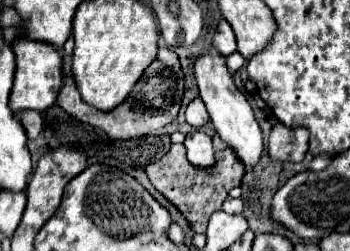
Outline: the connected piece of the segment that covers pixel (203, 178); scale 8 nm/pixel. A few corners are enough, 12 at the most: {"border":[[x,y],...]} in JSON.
{"border":[[214,138],[214,168],[188,164],[182,144],[146,166],[152,186],[194,232],[240,186],[244,164]]}

